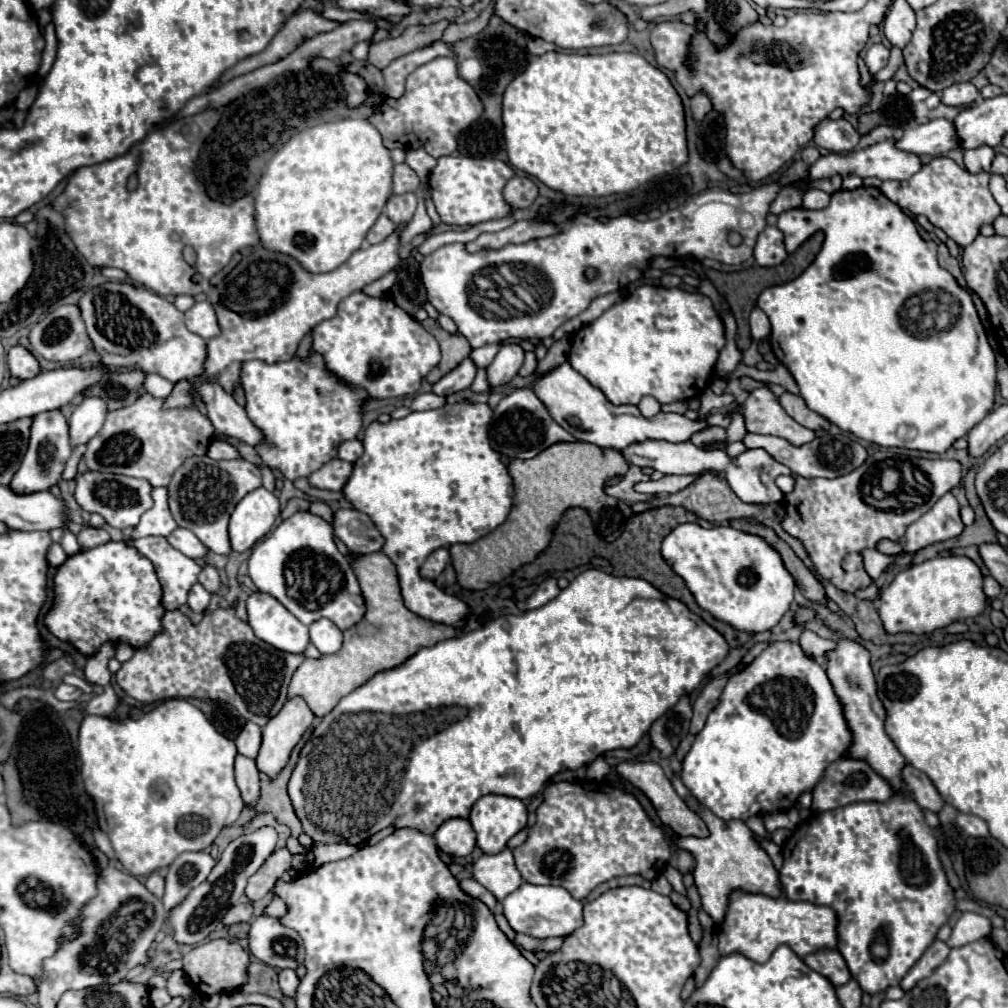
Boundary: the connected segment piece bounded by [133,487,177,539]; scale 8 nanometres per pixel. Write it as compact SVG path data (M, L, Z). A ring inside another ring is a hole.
M155 487L153 489L153 507L141 517L139 525L133 529L133 539L147 537L147 535L167 537L171 531L177 529L177 523L173 521L167 499L169 499L167 487Z

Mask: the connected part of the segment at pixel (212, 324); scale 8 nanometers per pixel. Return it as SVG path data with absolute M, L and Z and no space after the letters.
M209 301L195 303L189 311L185 311L185 323L191 333L197 333L203 339L211 339L219 335L217 317L213 311L213 305Z

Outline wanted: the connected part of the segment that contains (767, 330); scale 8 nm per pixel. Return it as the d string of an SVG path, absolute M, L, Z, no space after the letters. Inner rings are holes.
M755 307L755 309L751 311L749 325L751 325L751 335L753 335L755 341L767 339L767 337L771 335L771 323L769 323L769 317L767 317L759 307Z

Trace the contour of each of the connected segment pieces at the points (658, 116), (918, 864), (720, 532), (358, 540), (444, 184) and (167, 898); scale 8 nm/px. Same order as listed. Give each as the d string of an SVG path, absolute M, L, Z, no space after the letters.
M545 53L529 63L529 67L517 75L503 93L503 133L507 143L507 155L513 169L525 171L527 175L537 177L549 189L561 191L573 197L605 197L615 193L627 193L643 183L651 181L657 175L671 173L687 163L687 141L685 141L685 113L681 105L681 97L667 79L663 71L649 65L637 53L607 53L607 55L577 55L577 53Z
M893 797L885 803L851 803L845 807L837 807L825 813L815 813L811 819L807 819L799 829L795 829L791 833L791 837L787 839L787 843L783 845L783 857L785 863L781 867L781 883L783 883L783 891L785 897L789 901L809 901L813 905L825 905L835 909L837 917L839 917L839 953L843 955L843 959L847 961L847 967L851 971L851 977L859 983L859 987L869 993L869 995L877 995L877 993L885 993L889 987L899 985L899 981L907 975L907 971L915 965L915 961L923 955L923 951L931 945L931 941L935 939L935 933L939 931L939 927L949 919L949 915L955 911L955 897L953 897L953 889L947 883L945 871L939 863L939 855L937 855L937 839L933 837L931 827L925 823L921 807L909 797Z
M683 523L675 531L671 531L667 539L663 539L661 553L667 565L687 583L697 605L709 611L717 621L723 621L737 631L745 631L745 633L771 631L781 621L781 617L789 611L789 605L793 601L795 581L791 579L791 573L783 567L779 553L757 535L741 533L733 527L703 529L695 523Z
M339 509L333 517L333 527L335 535L357 557L377 553L385 545L385 539L375 527L375 523L357 509Z
M461 155L439 157L429 175L431 199L445 225L477 225L489 219L501 219L511 213L501 191L513 175L513 169L497 159L471 159Z
M205 851L179 855L179 859L175 859L175 863L171 863L171 867L167 869L167 875L165 875L165 881L167 881L165 895L163 895L165 909L169 911L171 907L179 905L193 887L203 883L209 877L215 863L217 861Z

